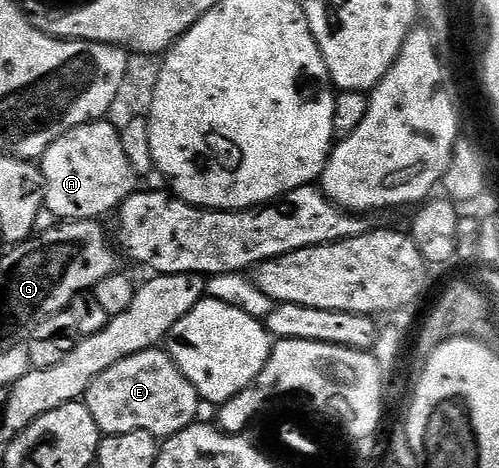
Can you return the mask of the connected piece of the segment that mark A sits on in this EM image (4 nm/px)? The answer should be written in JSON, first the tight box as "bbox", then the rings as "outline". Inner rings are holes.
{"bbox":[41,120,137,221],"outline":[[[110,120],[89,121],[60,132],[54,143],[43,152],[41,168],[43,171],[43,203],[59,221],[90,221],[103,219],[106,213],[114,214],[126,197],[136,192],[137,174],[121,147],[120,130],[110,125]]]}

